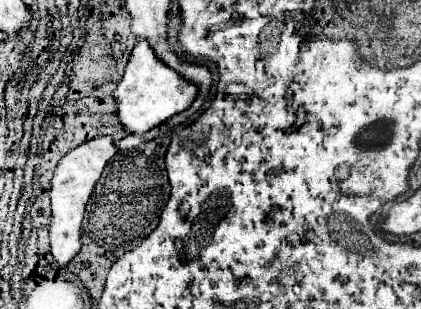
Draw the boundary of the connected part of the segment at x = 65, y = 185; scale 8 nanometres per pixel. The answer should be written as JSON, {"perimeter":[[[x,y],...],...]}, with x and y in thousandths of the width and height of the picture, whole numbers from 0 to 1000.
{"perimeter":[[[226,440],[221,453],[207,453],[183,479],[169,479],[131,544],[131,563],[121,576],[121,608],[116,608],[116,647],[121,647],[121,686],[126,686],[121,725],[116,725],[116,770],[121,770],[121,822],[145,861],[154,861],[192,803],[188,744],[192,744],[202,667],[211,654],[211,634],[249,531],[278,492],[268,453],[273,440]]]}

